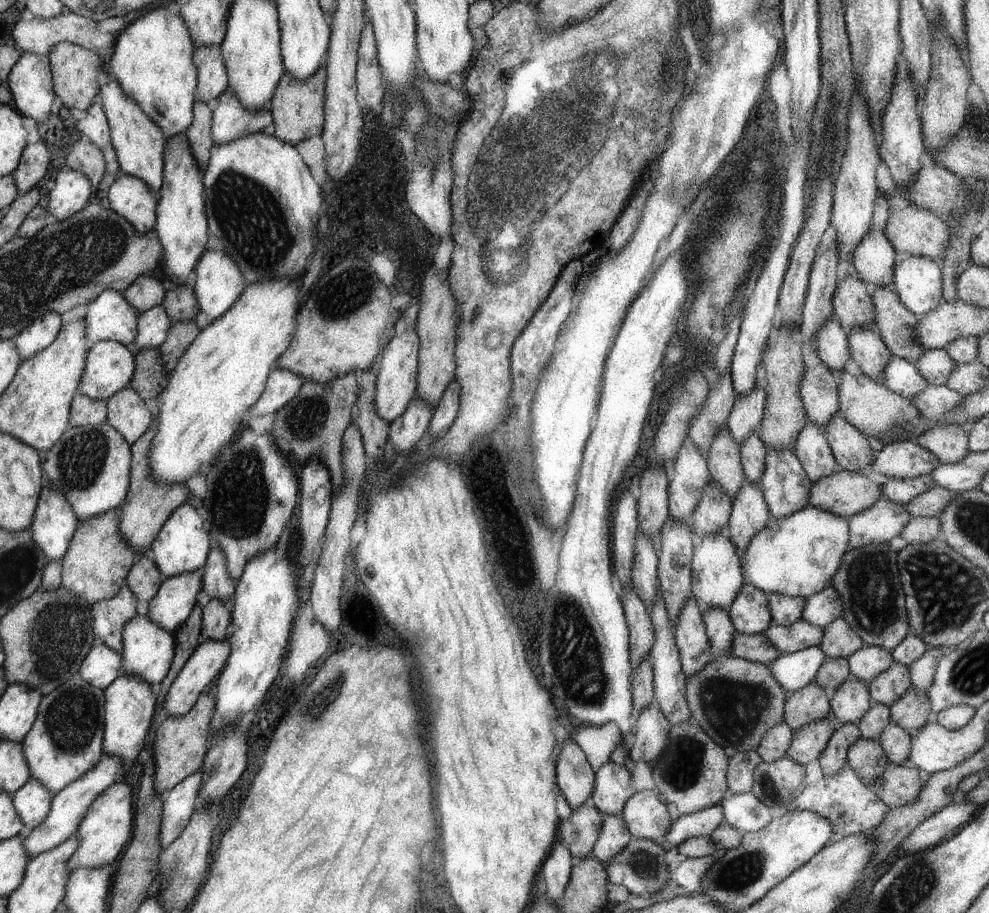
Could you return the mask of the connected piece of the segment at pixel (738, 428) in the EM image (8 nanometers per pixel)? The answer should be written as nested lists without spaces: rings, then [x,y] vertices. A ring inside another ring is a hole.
[[[761,366],[756,370],[756,380],[754,388],[750,390],[748,396],[735,394],[734,406],[728,416],[726,426],[738,444],[742,444],[744,438],[748,438],[755,432],[762,422],[766,405],[766,380],[765,371]]]

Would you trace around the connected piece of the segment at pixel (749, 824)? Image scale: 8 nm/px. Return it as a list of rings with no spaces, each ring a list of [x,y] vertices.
[[[725,793],[720,803],[724,810],[724,820],[738,829],[741,834],[758,832],[772,823],[772,812],[754,793]]]

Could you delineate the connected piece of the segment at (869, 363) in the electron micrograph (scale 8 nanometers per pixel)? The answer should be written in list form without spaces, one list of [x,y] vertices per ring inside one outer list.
[[[868,326],[852,328],[847,332],[847,336],[850,339],[851,360],[865,376],[882,381],[884,368],[887,368],[893,356],[882,334],[876,328]]]

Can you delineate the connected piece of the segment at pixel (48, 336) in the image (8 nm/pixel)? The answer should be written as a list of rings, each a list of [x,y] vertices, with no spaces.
[[[48,312],[47,315],[24,328],[24,331],[14,338],[22,360],[39,355],[50,344],[55,343],[62,329],[62,318],[58,312]]]

